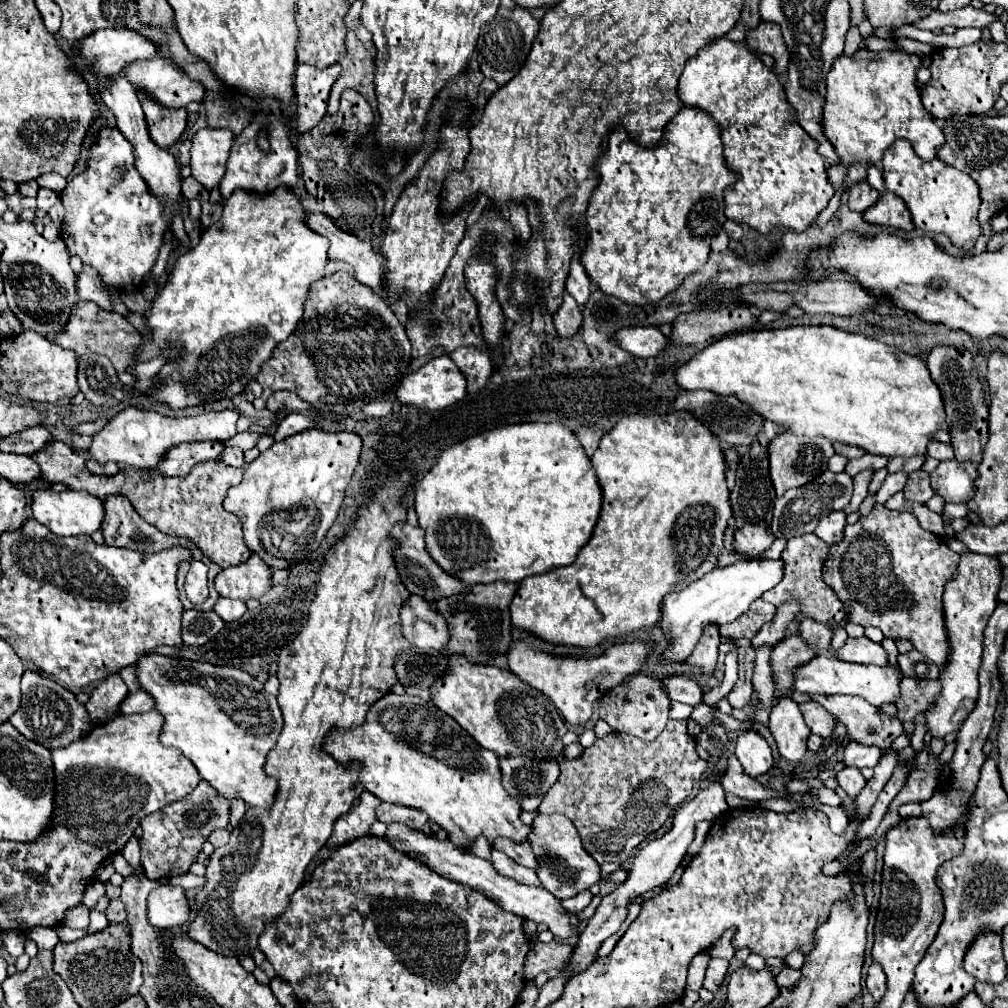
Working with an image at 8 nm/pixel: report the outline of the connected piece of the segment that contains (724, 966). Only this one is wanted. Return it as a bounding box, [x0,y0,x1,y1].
[704,959,728,991]

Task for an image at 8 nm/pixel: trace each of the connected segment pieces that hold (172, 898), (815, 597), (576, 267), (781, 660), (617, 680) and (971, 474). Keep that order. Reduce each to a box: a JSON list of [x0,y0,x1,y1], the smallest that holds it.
[[148,887,188,927],[762,533,842,623],[566,247,592,309],[772,631,816,697],[508,641,650,725],[930,459,976,503]]

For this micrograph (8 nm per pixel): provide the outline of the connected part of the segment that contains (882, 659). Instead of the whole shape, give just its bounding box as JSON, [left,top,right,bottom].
[836,637,886,667]

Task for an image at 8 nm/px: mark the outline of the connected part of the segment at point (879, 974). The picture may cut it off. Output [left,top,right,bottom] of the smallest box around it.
[866,963,886,1001]

